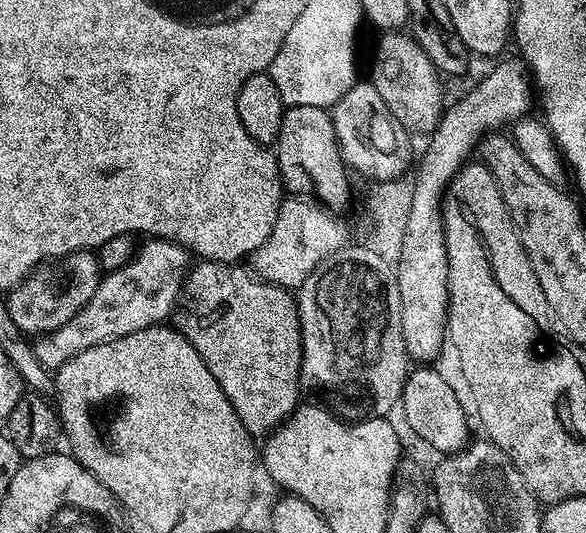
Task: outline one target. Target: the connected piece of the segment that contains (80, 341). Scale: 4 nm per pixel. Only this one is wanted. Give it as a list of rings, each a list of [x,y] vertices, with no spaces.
[[[166,239],[143,241],[131,261],[121,269],[109,271],[101,279],[94,296],[86,308],[74,316],[74,320],[66,320],[66,324],[53,334],[35,339],[32,346],[34,356],[42,360],[47,370],[55,372],[66,364],[66,360],[74,360],[78,352],[86,352],[86,348],[161,325],[171,317],[179,303],[190,266],[188,258],[189,251],[176,242]]]

